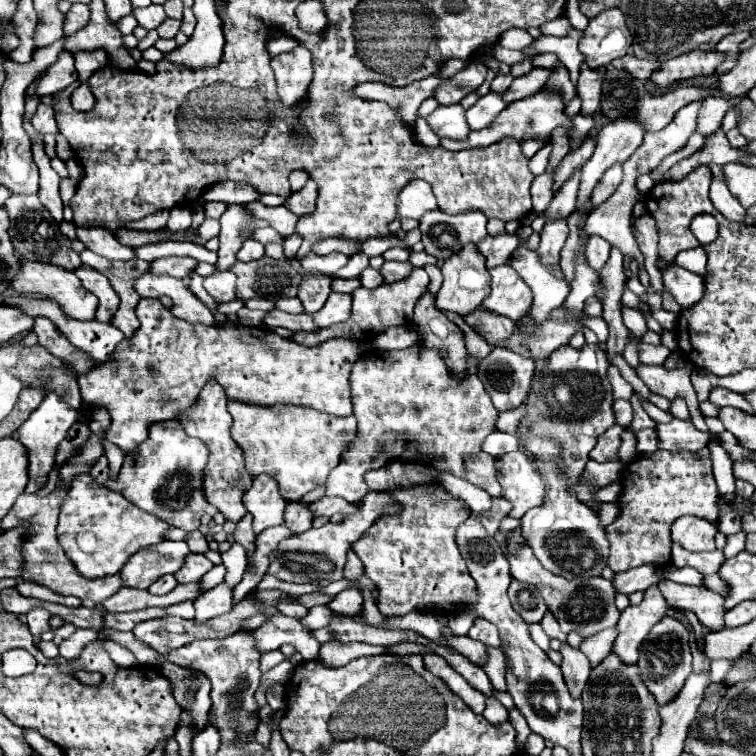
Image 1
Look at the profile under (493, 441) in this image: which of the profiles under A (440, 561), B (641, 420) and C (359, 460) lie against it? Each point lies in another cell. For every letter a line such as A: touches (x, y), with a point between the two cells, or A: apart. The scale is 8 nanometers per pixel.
A: apart
B: apart
C: touches (485, 438)

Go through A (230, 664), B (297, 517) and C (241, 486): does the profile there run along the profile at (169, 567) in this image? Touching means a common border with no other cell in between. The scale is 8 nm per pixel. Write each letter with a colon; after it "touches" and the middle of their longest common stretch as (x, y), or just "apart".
A: apart
B: apart
C: apart

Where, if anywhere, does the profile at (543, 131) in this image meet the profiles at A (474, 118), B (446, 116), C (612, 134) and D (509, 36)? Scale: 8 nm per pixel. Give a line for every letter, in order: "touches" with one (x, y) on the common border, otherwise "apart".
A: touches (493, 120)
B: touches (456, 139)
C: apart
D: apart

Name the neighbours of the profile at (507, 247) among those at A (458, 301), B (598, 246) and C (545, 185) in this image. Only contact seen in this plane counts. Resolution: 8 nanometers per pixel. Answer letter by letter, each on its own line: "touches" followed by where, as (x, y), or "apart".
A: touches (483, 257)
B: apart
C: apart

